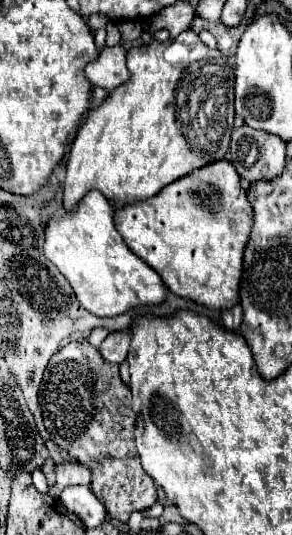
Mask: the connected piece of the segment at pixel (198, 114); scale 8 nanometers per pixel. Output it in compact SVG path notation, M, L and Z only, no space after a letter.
M188 29L188 31L182 31L176 39L170 39L168 43L152 41L150 45L130 47L128 53L126 53L126 65L128 65L128 71L130 71L130 79L126 83L122 83L120 87L112 89L108 93L108 97L102 101L102 105L92 107L88 111L88 115L84 119L84 125L80 127L80 131L74 139L74 145L70 149L68 163L66 163L68 173L66 173L66 181L64 181L64 207L74 207L88 193L88 189L100 189L104 193L104 197L112 199L116 205L148 199L148 197L156 195L162 187L172 183L174 179L180 179L180 177L188 175L188 171L194 171L196 167L202 167L210 161L224 159L224 155L226 155L226 149L228 149L228 143L230 143L230 133L234 129L234 67L228 63L228 59L218 49L212 49L212 47L204 45L198 39L198 35L192 29Z

